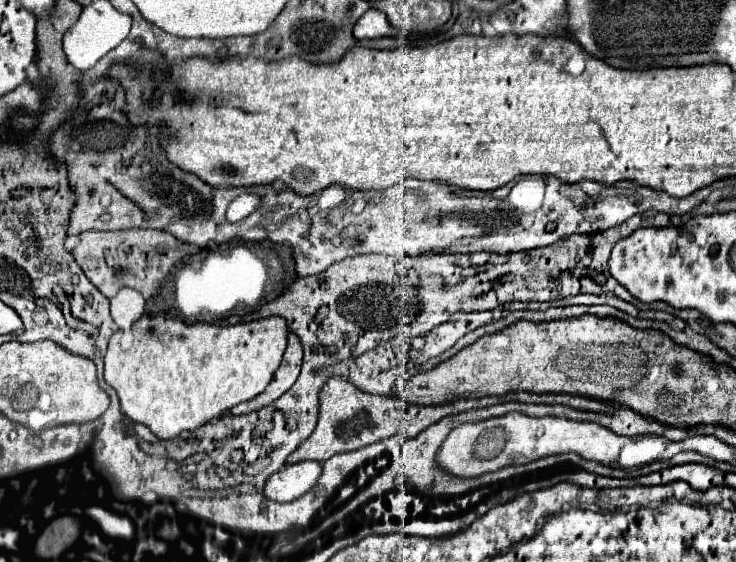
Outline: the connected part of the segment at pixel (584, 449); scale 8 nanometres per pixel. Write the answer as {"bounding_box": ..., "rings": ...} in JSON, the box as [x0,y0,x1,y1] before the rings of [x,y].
{"bounding_box":[438,412,624,478],"rings":[[[508,412],[504,416],[454,428],[438,452],[438,464],[454,476],[476,478],[510,464],[528,464],[544,456],[576,452],[586,460],[616,468],[622,448],[624,436],[618,436],[612,430],[594,422],[574,422],[568,418],[554,416],[534,418],[522,412]]]}

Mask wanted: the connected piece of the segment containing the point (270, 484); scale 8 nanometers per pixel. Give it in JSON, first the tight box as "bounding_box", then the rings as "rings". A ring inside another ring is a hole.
{"bounding_box":[264,460,322,502],"rings":[[[304,460],[304,462],[290,464],[268,478],[264,486],[264,496],[274,502],[298,500],[314,486],[314,482],[318,482],[320,476],[322,476],[320,462]]]}

